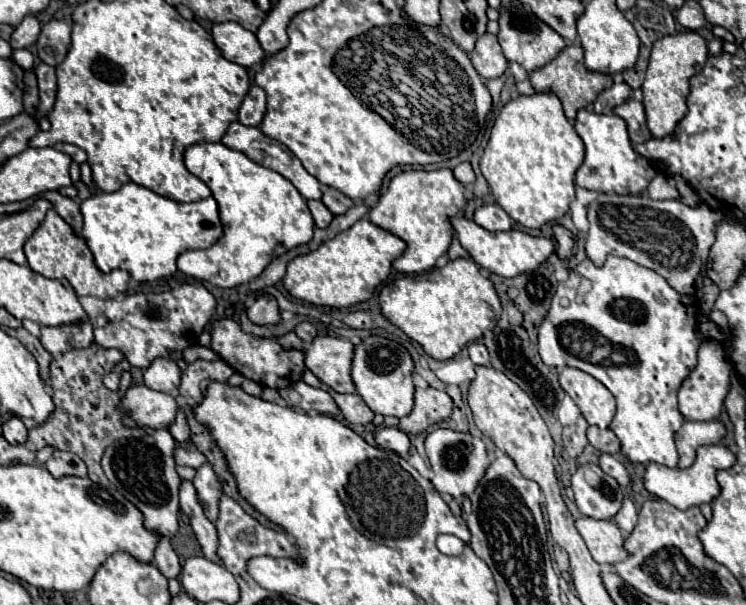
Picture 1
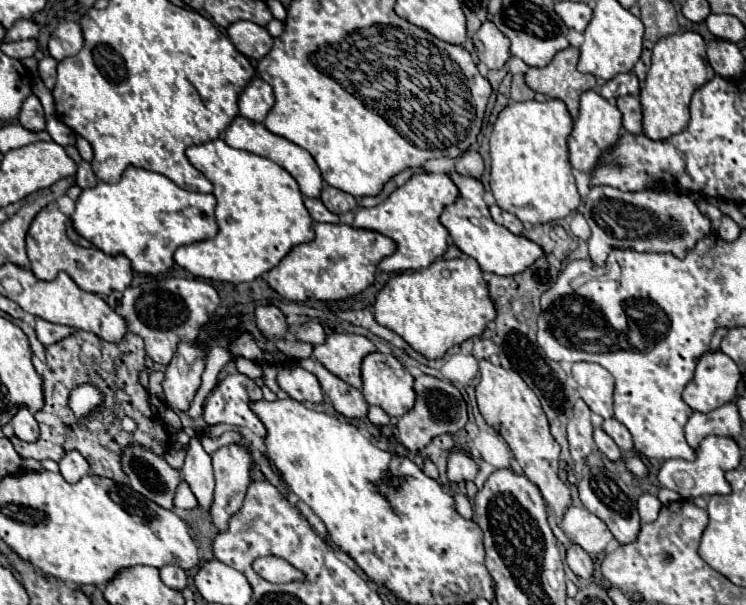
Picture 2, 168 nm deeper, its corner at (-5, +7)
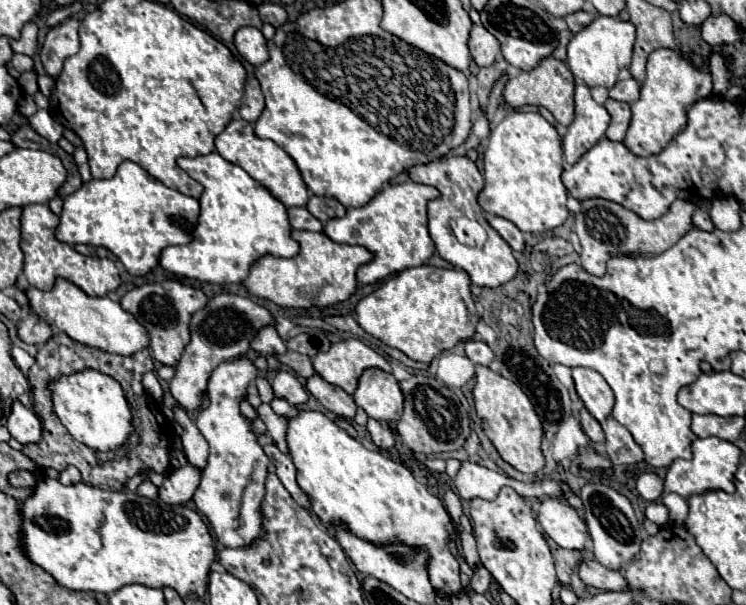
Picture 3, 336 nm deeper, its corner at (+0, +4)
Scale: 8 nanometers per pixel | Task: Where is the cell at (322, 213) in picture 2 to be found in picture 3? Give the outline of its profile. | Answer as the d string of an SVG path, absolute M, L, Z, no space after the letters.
M289 207L287 209L289 213L289 221L293 225L293 229L307 229L307 231L323 231L323 223L313 217L307 207Z

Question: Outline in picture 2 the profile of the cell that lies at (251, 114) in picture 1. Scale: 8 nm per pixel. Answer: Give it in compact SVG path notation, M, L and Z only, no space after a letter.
M254 76L250 84L244 88L238 106L240 106L240 116L252 122L262 122L270 112L270 108L274 106L274 94L270 84L266 84L260 76Z

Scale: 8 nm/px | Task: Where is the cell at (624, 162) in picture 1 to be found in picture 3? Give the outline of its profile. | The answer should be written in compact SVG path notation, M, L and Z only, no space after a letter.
M577 83L575 119L563 137L563 157L569 165L577 163L585 151L605 137L609 119L607 109L593 101L589 87L585 83Z

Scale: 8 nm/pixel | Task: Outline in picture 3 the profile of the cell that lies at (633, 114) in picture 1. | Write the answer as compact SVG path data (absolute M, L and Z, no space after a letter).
M607 99L605 101L605 109L611 115L611 123L609 123L609 129L607 129L607 139L623 141L625 133L629 129L629 123L631 123L631 109L629 109L629 105L613 101L613 99Z

